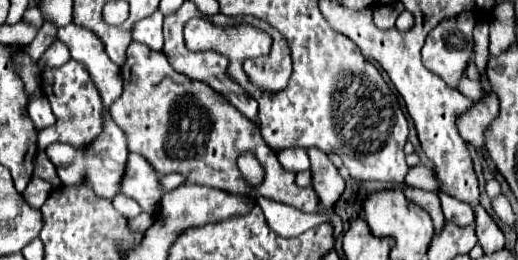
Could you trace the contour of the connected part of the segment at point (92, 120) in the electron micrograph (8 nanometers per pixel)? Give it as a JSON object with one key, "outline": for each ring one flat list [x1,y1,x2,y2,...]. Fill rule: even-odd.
{"outline":[[68,62,62,68,52,70,52,84,44,84,44,92,48,94,48,100,52,104,52,112,56,116,56,124,40,130,38,132,38,142,40,144,50,144,50,142,66,142,74,146,82,146,94,140,94,136,100,134,100,124,103,124,102,118,102,100,98,99,98,92,92,86,90,76,86,74,86,68,78,62]]}

